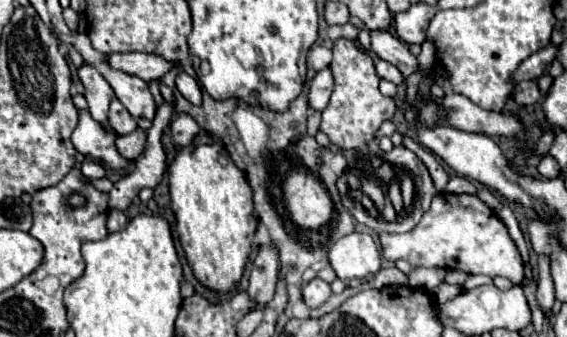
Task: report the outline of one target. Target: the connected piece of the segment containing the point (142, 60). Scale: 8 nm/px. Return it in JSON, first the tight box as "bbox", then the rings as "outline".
{"bbox":[108,53,172,83],"outline":[[[110,53],[108,63],[118,71],[144,79],[146,83],[150,79],[162,79],[172,69],[170,61],[152,53]]]}

